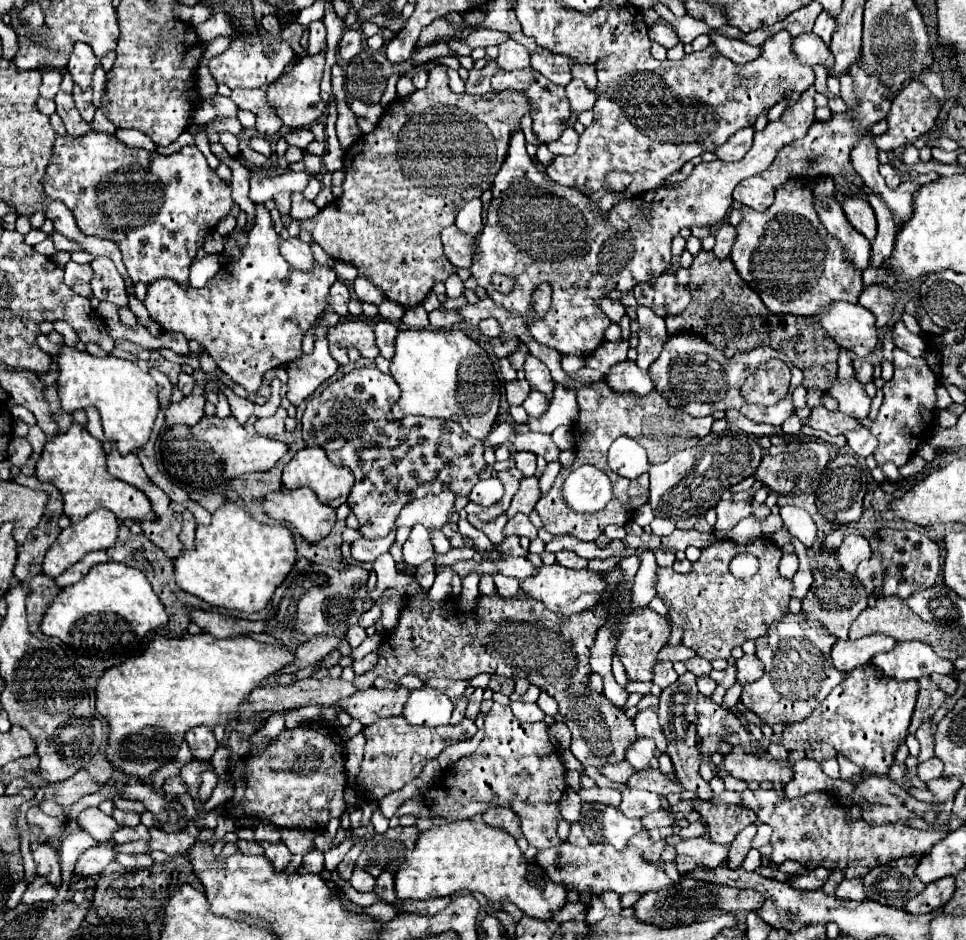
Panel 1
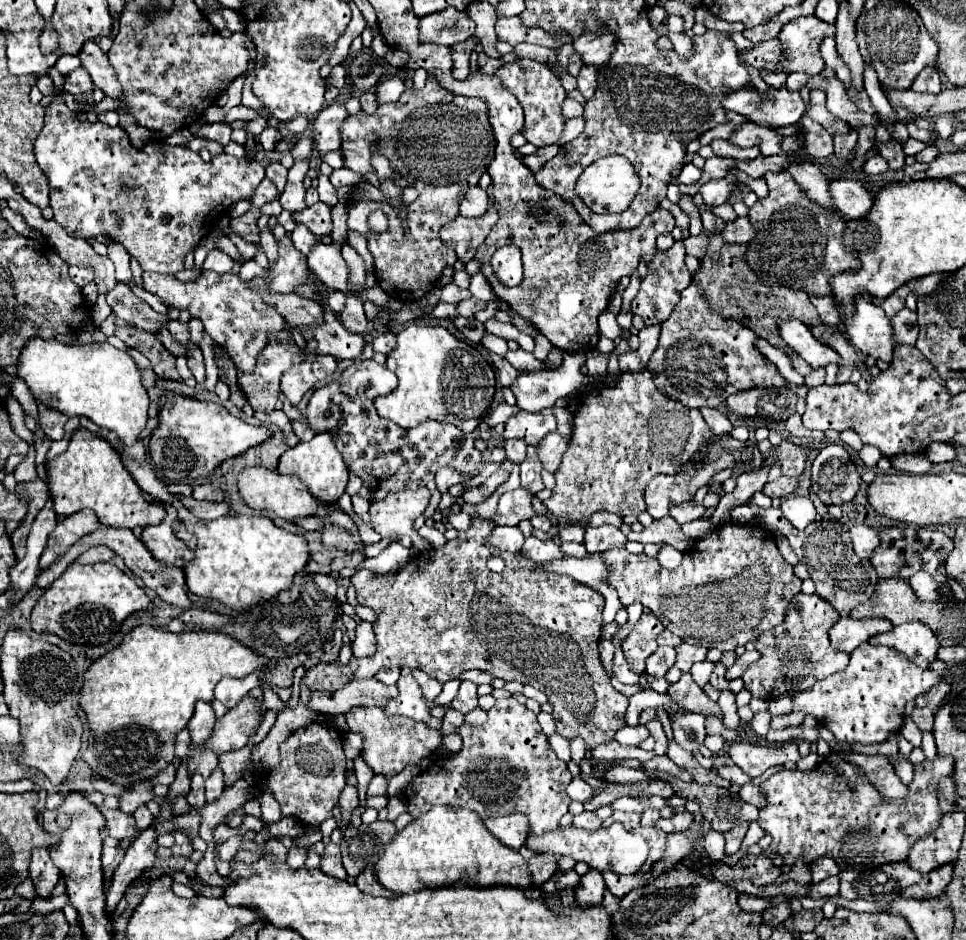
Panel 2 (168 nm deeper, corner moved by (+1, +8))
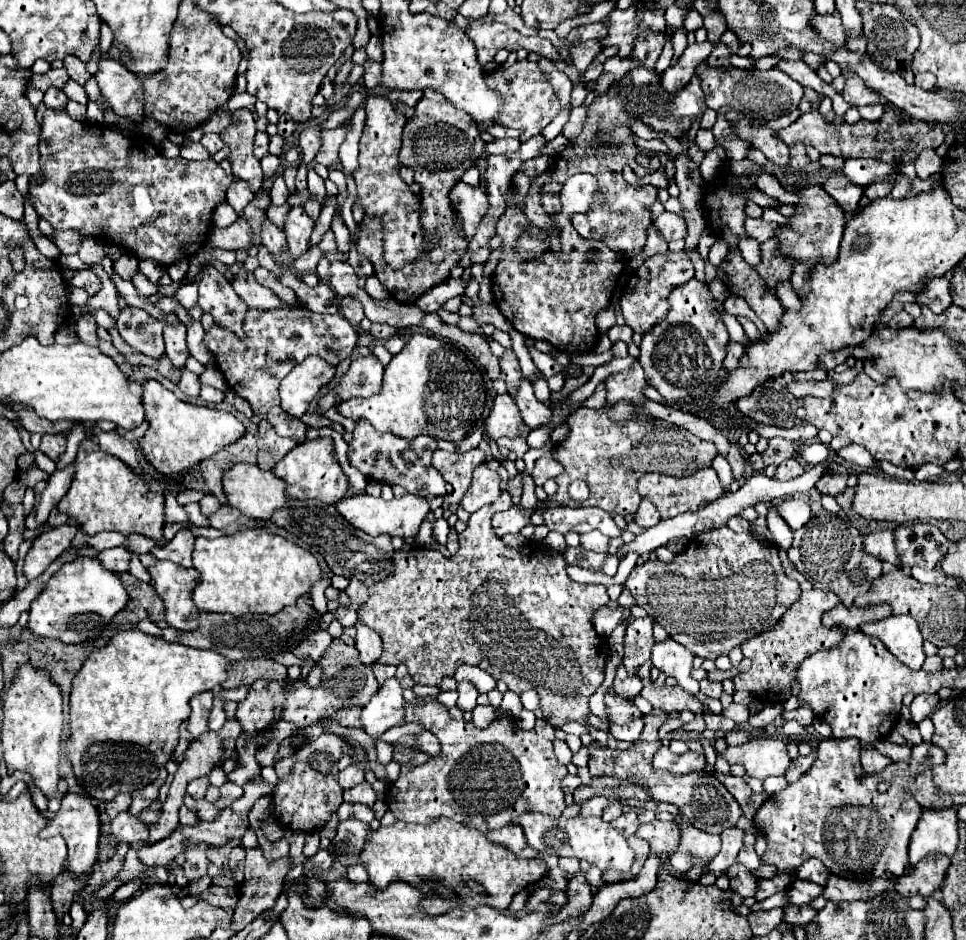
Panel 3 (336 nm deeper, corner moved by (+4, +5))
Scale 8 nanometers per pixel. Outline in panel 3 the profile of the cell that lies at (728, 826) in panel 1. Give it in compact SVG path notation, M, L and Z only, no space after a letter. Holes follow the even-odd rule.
M654 708L648 716L646 716L646 726L642 736L634 742L634 748L618 752L618 750L610 750L598 742L592 742L588 746L590 750L590 760L588 760L588 768L592 772L592 776L612 776L618 780L630 780L634 784L640 784L642 788L648 790L652 800L660 800L660 802L670 802L674 806L678 806L680 814L688 820L688 824L692 824L694 828L708 832L708 834L720 834L726 828L732 828L736 824L736 820L742 816L740 806L736 804L736 800L732 800L732 794L724 788L724 784L714 778L708 772L692 772L686 776L674 776L670 772L662 772L662 770L654 770L652 767L652 759L657 750L662 746L658 730L662 728L662 724L668 720L668 714L660 708Z

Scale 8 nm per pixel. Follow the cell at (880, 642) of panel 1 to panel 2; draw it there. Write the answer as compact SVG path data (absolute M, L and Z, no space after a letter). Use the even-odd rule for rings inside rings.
M879 617L875 619L839 619L829 631L831 647L835 651L853 653L861 643L869 641L873 635L887 633L893 625Z

